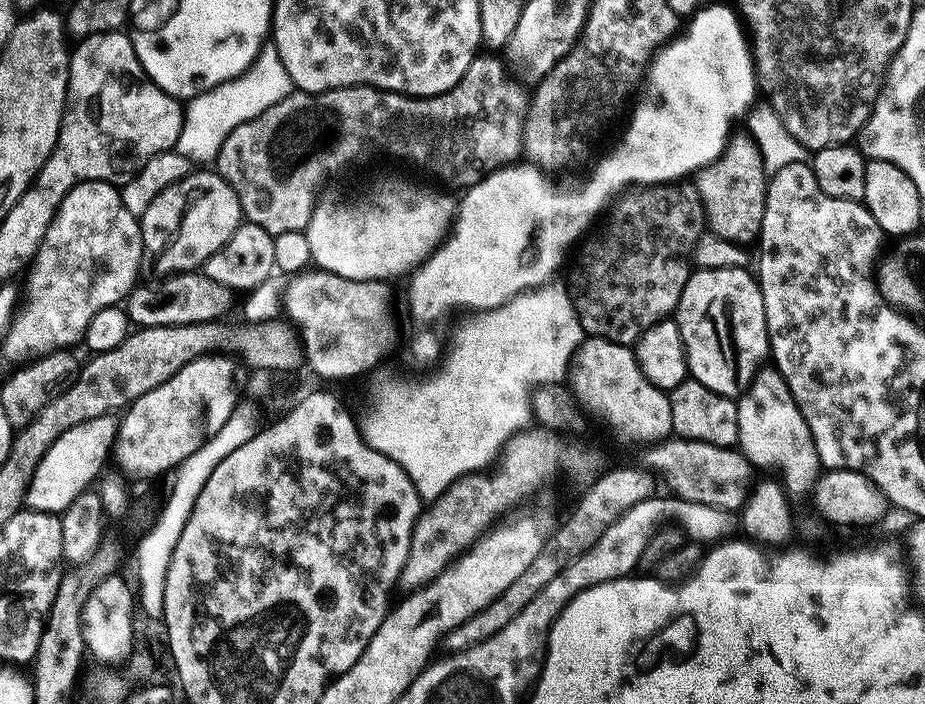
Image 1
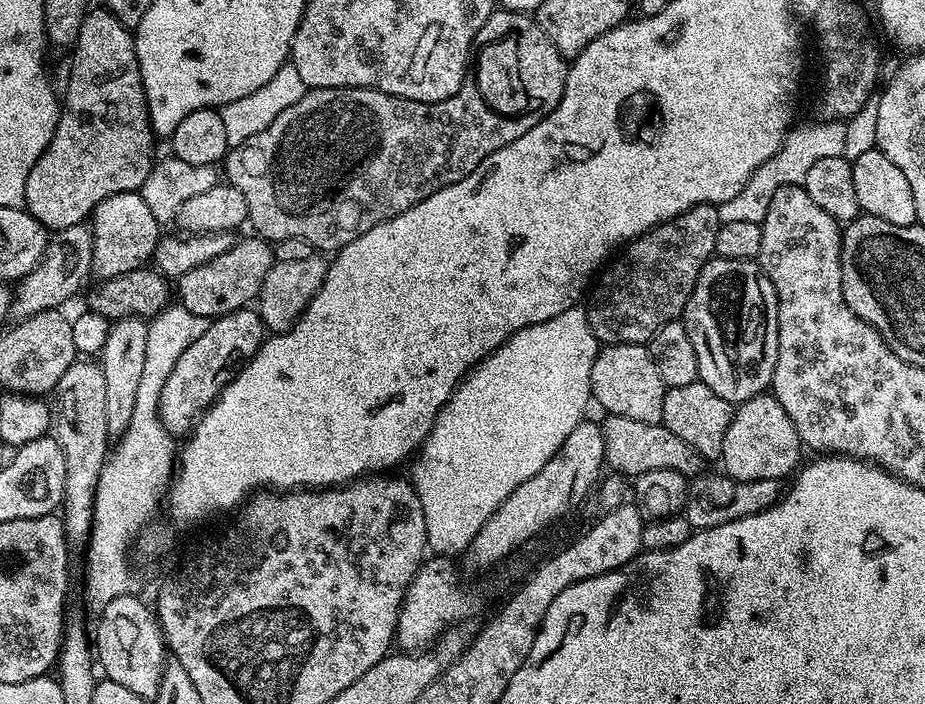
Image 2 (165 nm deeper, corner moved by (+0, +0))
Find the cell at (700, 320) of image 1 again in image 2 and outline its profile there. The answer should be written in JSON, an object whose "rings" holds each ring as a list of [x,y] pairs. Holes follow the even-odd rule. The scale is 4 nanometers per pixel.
{"rings":[[[755,259],[709,260],[700,271],[682,319],[690,334],[690,342],[694,342],[698,378],[706,386],[710,386],[710,390],[714,390],[718,398],[726,398],[726,402],[739,406],[750,398],[769,391],[774,366],[778,362],[778,298],[772,283],[766,278],[762,279],[759,263]]]}

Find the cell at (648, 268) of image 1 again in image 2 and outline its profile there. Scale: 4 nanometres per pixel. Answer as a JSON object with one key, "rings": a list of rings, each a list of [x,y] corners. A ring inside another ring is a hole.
{"rings":[[[699,204],[627,241],[623,251],[599,273],[596,289],[594,284],[592,297],[591,292],[587,297],[590,330],[597,341],[604,346],[647,345],[666,322],[681,319],[700,271],[713,259],[720,225],[717,205]]]}

